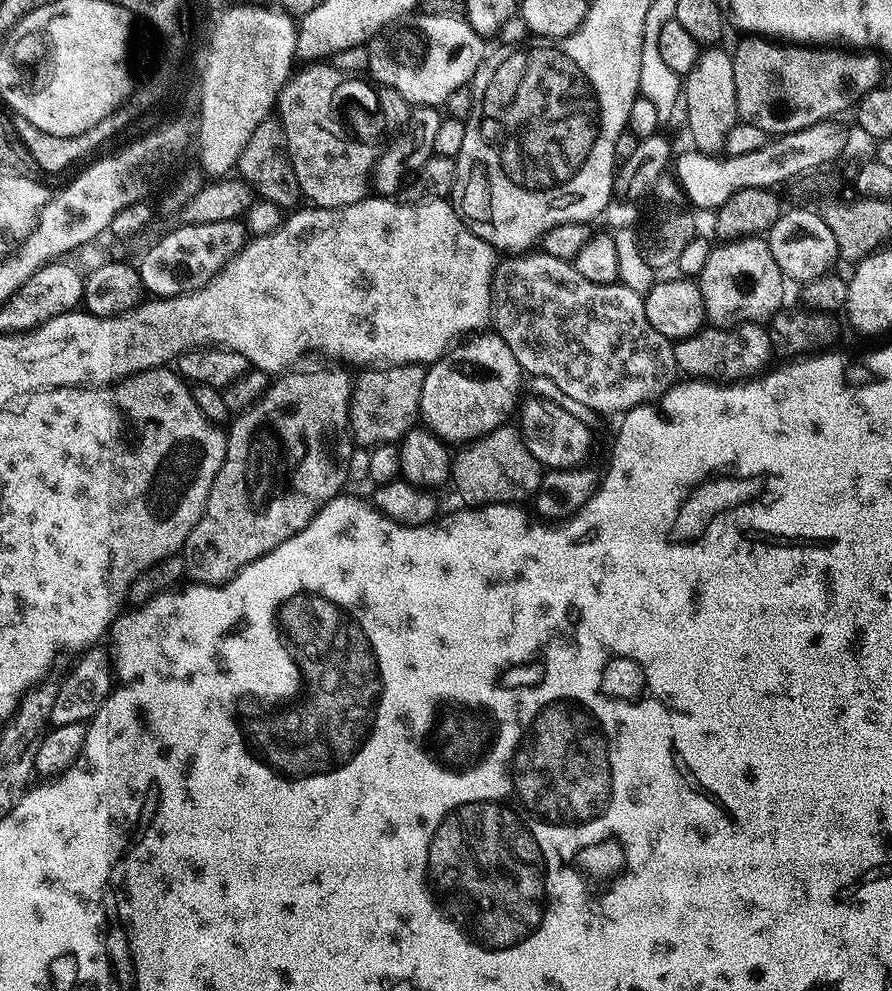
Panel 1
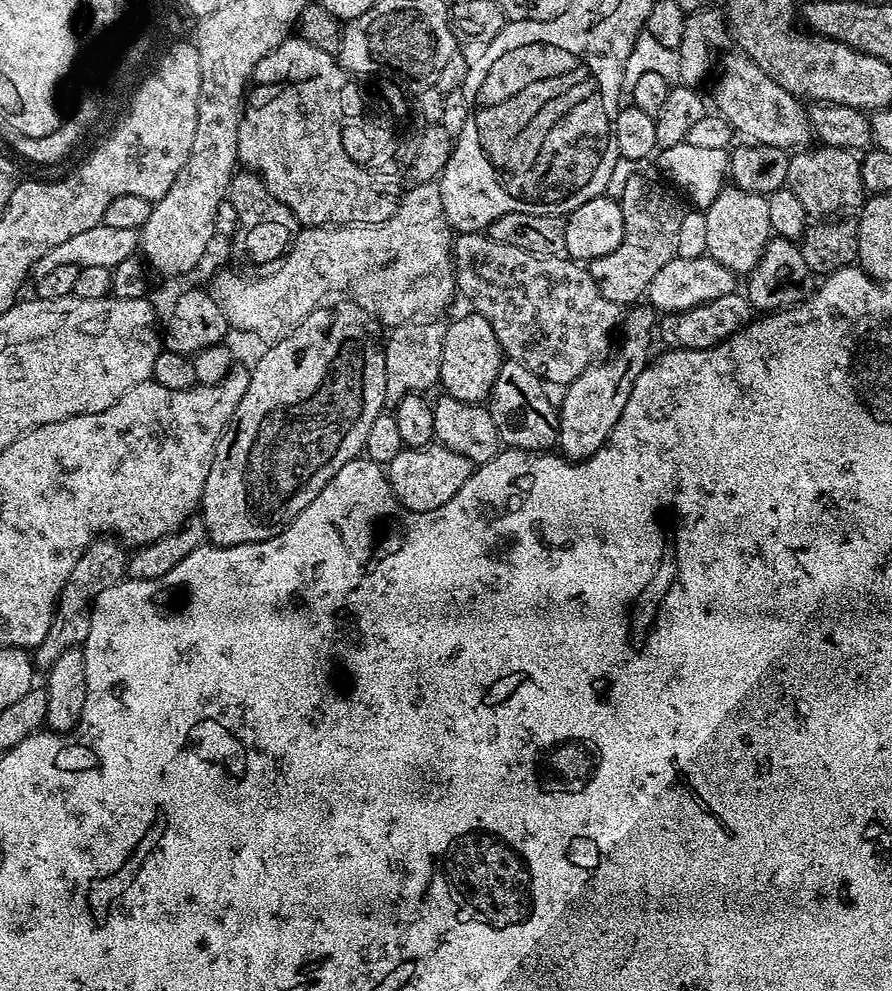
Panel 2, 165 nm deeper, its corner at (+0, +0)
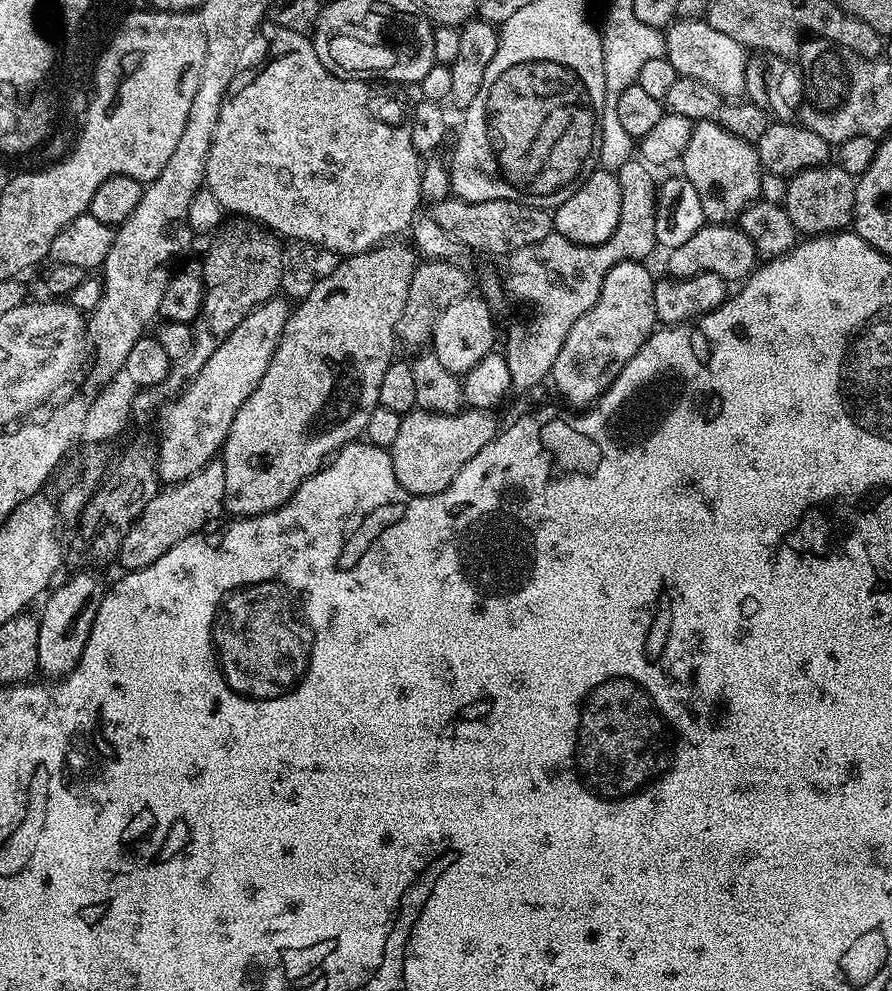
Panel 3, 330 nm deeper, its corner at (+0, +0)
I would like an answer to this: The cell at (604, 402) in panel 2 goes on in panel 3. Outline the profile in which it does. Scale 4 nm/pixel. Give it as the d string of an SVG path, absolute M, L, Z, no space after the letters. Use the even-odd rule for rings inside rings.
M639 260L618 262L600 287L598 302L586 310L570 326L558 358L550 373L560 396L576 410L583 410L599 400L600 395L622 374L626 362L652 337L658 327L654 310L656 280L647 263Z

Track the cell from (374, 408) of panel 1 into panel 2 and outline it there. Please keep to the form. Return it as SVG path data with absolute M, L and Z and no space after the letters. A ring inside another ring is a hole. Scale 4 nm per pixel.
M409 322L397 324L391 329L388 341L383 341L382 351L386 362L386 401L395 406L406 394L424 394L427 388L436 388L442 370L442 346L445 325L436 322ZM428 323L428 324L424 324Z

